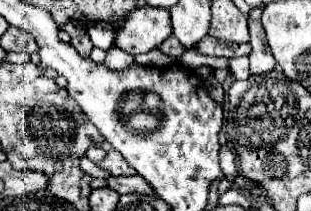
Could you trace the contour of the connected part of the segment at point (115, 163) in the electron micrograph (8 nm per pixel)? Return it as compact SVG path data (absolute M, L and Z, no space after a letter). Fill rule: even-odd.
M113 149L107 153L107 157L99 165L105 171L109 171L111 175L135 175L135 171L129 167L129 163L125 163L125 159L121 159L121 155Z

